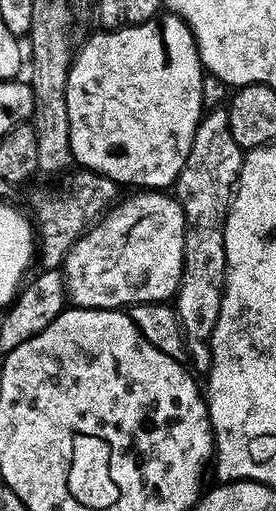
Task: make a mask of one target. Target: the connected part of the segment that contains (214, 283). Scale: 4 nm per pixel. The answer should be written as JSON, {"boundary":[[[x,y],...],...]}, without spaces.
{"boundary":[[[220,106],[211,112],[205,111],[196,128],[194,142],[190,146],[190,154],[184,163],[184,169],[178,174],[174,185],[176,201],[184,211],[184,257],[182,258],[182,278],[174,297],[174,307],[178,314],[178,322],[184,331],[184,339],[188,342],[188,360],[197,373],[207,373],[212,364],[212,331],[218,322],[218,310],[222,306],[224,279],[226,278],[226,246],[224,245],[224,227],[228,212],[232,208],[232,197],[236,194],[236,181],[240,179],[244,152],[234,142],[234,134],[230,134],[230,118],[227,107]]]}

